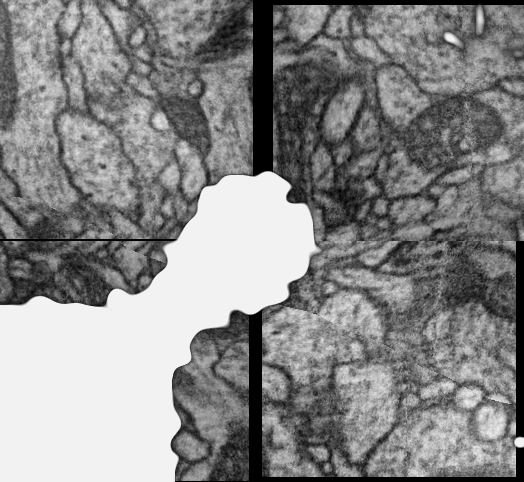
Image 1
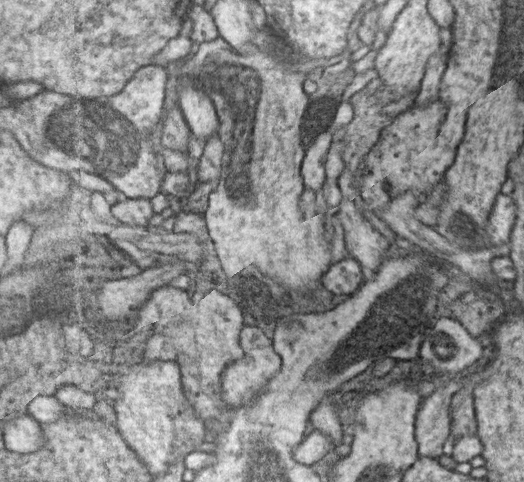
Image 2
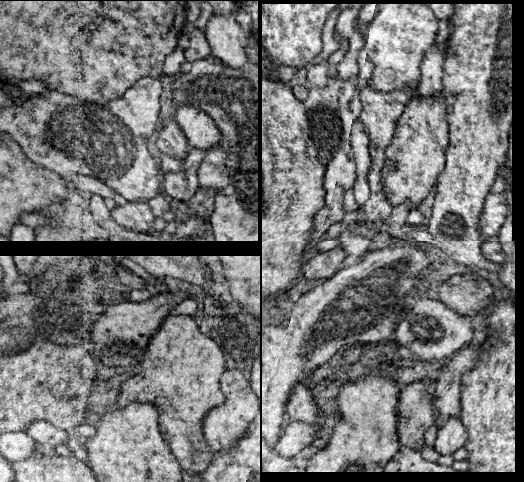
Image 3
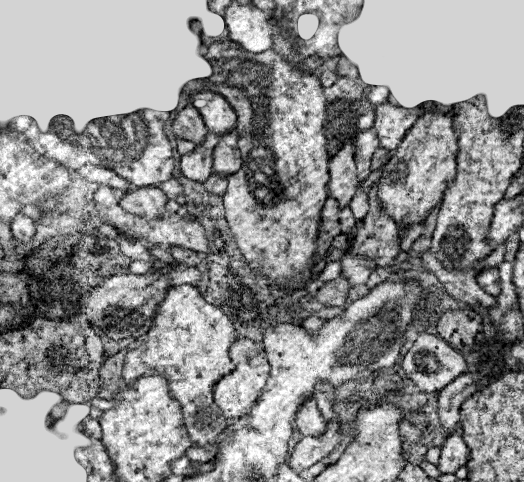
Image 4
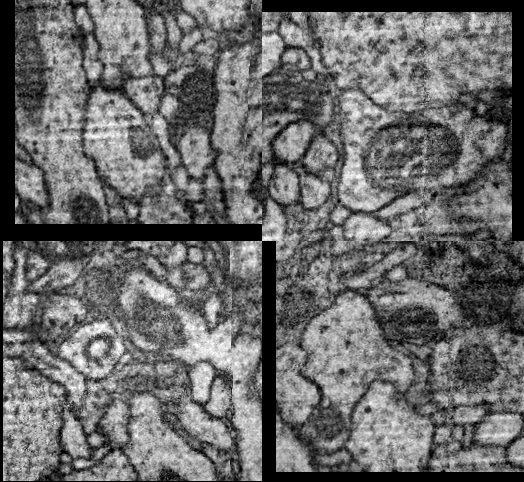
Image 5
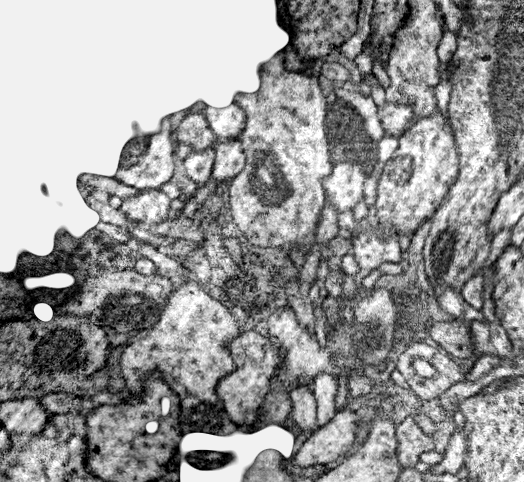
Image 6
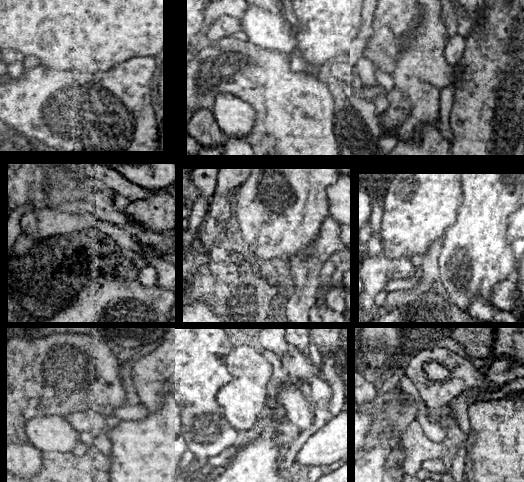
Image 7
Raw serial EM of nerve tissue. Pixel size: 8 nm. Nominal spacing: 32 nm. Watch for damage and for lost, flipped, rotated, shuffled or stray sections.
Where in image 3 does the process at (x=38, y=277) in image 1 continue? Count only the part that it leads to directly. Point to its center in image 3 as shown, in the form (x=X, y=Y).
(x=492, y=250)

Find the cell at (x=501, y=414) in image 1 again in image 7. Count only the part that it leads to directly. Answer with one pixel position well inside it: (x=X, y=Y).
(x=23, y=461)

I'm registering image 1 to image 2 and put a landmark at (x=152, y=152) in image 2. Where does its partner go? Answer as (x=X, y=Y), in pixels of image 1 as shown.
(x=391, y=152)

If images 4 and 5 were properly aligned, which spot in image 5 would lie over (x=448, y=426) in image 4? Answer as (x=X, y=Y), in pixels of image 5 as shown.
(x=78, y=410)

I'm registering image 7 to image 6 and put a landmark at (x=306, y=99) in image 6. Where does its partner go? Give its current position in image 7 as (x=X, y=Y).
(x=314, y=97)

